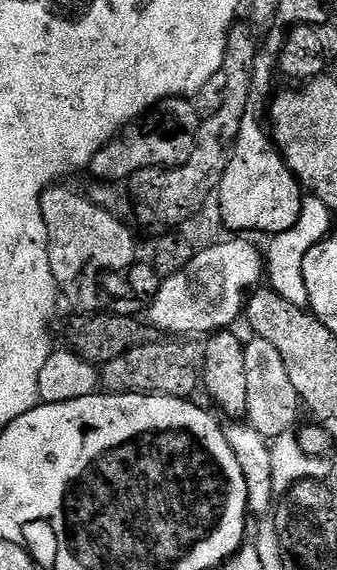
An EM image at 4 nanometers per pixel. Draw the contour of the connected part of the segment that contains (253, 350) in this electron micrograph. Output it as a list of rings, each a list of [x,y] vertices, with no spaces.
[[[252,337],[250,341],[243,348],[245,380],[249,384],[245,418],[262,438],[274,440],[277,436],[290,434],[296,429],[295,421],[299,418],[301,403],[297,396],[297,388],[293,388],[285,363],[281,361],[281,352],[277,352],[277,348],[269,344],[269,340]]]

